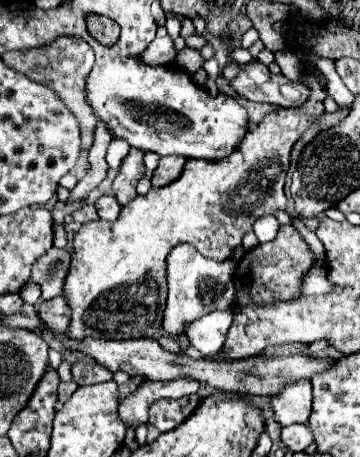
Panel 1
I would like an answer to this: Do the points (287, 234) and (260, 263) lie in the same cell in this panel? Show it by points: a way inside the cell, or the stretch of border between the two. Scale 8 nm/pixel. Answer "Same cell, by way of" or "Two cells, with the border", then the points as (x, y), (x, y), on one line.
Same cell, by way of (276, 252)

